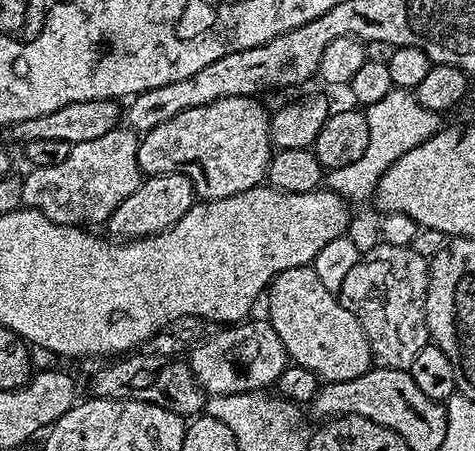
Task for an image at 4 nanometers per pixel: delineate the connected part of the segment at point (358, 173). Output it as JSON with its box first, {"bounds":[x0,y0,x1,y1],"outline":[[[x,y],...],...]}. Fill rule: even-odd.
{"bounds":[323,89,442,200],"outline":[[[394,89],[382,100],[366,107],[365,115],[370,129],[370,139],[367,142],[367,149],[359,159],[346,167],[328,171],[323,178],[326,189],[333,190],[347,200],[353,198],[369,197],[376,191],[379,179],[404,152],[417,147],[427,140],[431,135],[436,134],[442,127],[440,113],[438,111],[423,108],[417,102],[416,97],[405,90]]]}

